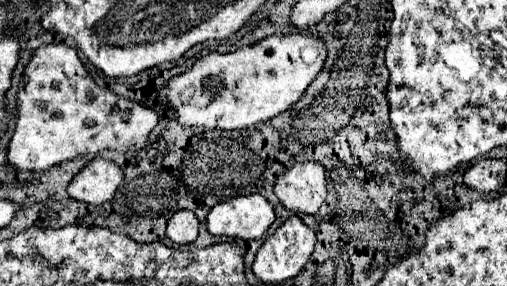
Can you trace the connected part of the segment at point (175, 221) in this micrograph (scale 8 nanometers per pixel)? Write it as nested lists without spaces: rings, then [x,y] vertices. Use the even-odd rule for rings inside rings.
[[[180,210],[168,220],[166,236],[174,244],[192,244],[198,236],[200,230],[200,220],[192,210]]]

